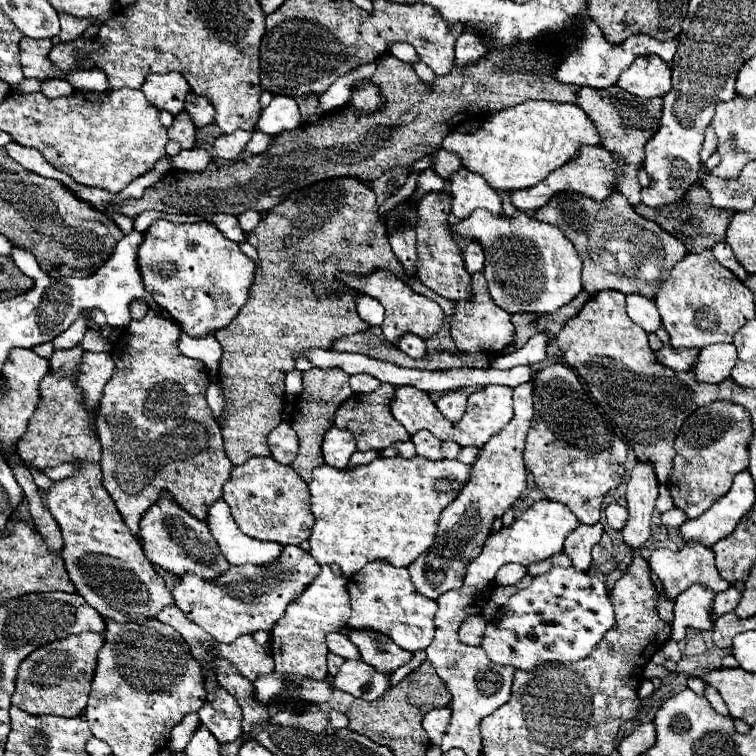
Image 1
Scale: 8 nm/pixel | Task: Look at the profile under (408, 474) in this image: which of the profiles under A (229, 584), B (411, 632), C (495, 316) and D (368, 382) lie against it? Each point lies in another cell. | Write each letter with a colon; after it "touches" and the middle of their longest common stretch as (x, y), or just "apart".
A: touches (314, 558)
B: touches (378, 559)
C: apart
D: apart

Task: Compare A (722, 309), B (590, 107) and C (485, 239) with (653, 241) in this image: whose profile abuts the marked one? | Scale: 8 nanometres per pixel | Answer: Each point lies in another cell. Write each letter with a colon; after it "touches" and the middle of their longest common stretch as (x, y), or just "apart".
A: touches (668, 275)
B: touches (625, 197)
C: touches (569, 241)

